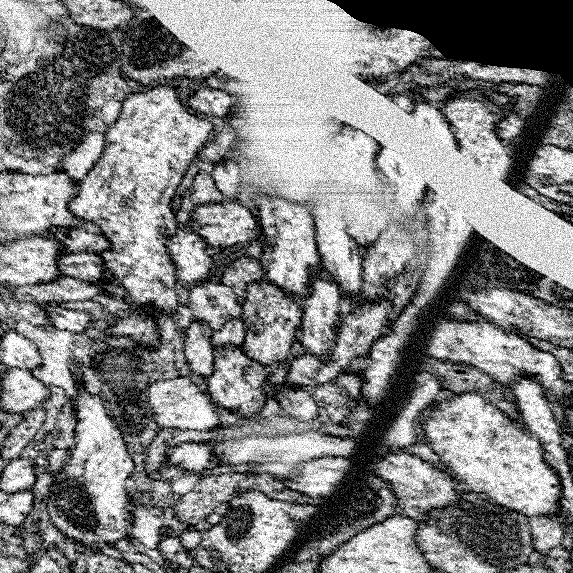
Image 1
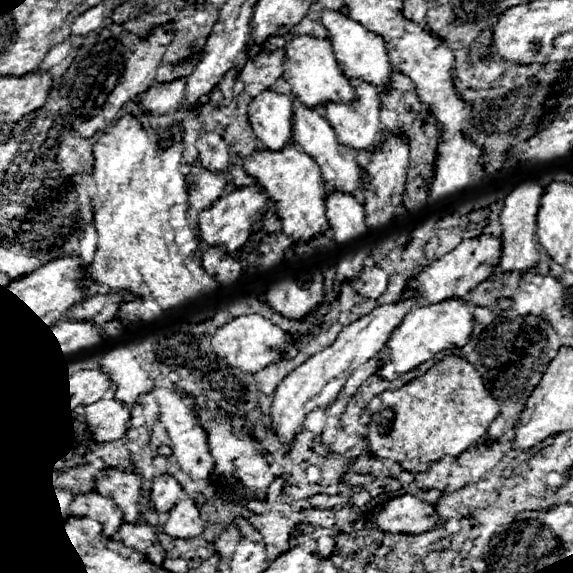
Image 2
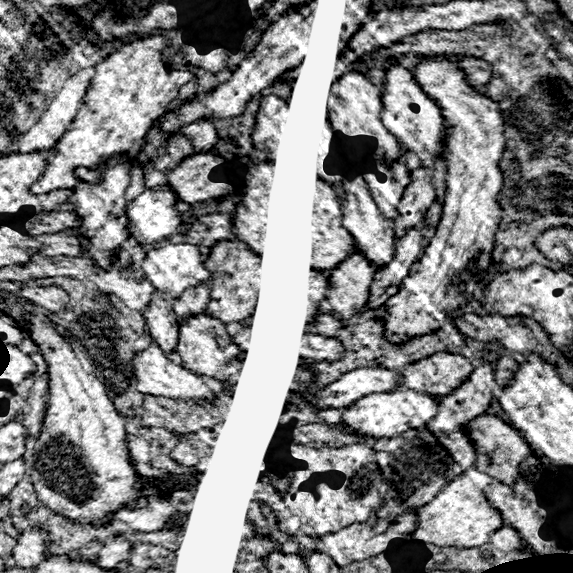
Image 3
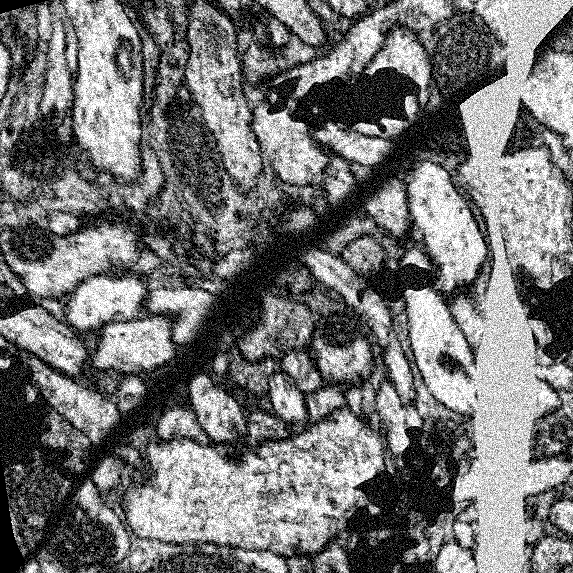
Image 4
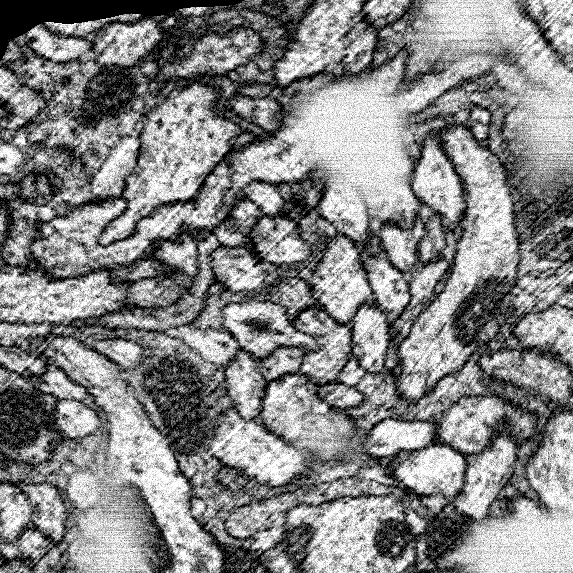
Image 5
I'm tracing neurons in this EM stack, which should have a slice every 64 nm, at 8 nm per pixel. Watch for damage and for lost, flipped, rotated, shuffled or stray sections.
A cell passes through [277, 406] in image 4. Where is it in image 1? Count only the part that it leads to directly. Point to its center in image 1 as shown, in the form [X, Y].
[214, 304]

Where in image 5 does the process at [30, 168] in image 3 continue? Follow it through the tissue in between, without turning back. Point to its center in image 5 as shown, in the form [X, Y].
[70, 248]

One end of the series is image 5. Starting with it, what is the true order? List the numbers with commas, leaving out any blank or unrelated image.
5, 3, 1, 2, 4

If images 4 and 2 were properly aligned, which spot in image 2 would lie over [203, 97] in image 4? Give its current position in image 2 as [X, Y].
[559, 120]

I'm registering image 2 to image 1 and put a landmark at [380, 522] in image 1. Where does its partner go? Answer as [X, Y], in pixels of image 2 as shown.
[554, 357]

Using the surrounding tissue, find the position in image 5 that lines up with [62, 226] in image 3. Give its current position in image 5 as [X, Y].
[136, 274]

